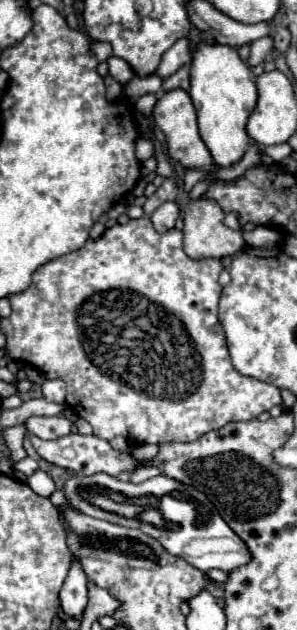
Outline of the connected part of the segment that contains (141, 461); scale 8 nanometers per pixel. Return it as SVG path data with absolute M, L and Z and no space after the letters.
M138 445L138 447L132 447L132 457L136 459L136 469L138 467L142 467L142 465L146 465L146 463L150 463L154 457L156 457L156 453L158 453L158 447L156 445Z

